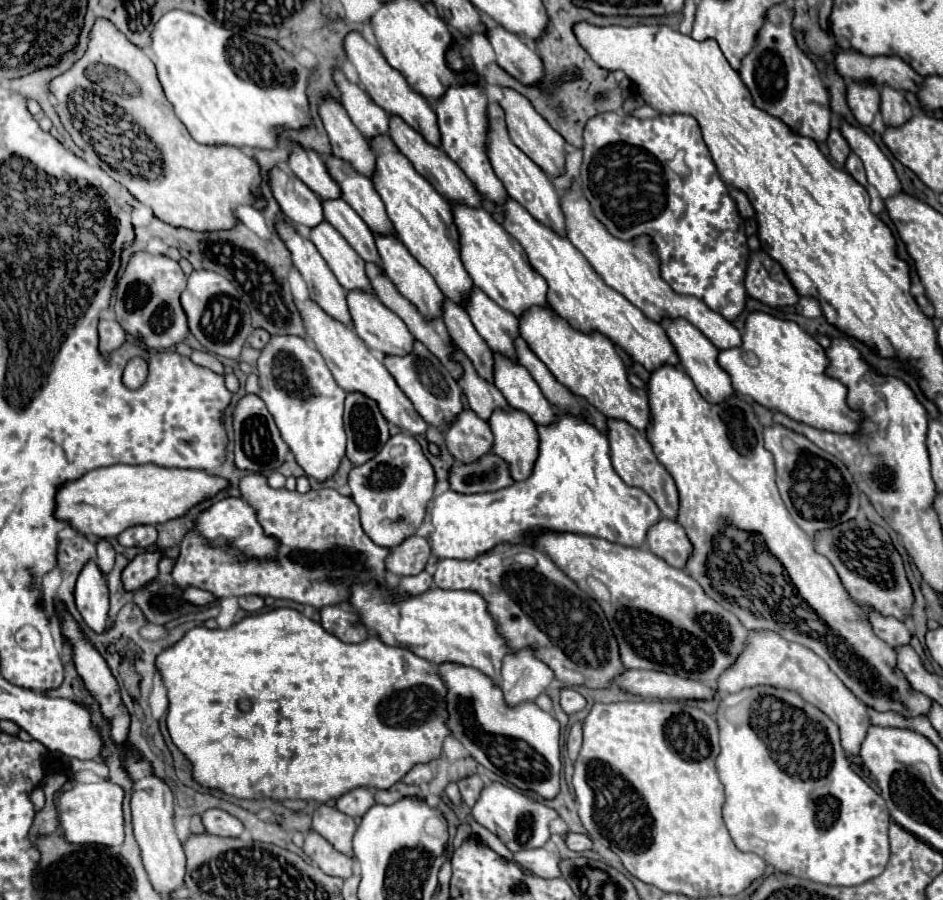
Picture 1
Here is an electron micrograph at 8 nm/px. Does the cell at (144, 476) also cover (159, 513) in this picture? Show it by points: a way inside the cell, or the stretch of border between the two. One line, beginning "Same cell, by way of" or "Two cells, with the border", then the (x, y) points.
Same cell, by way of (153, 494)

